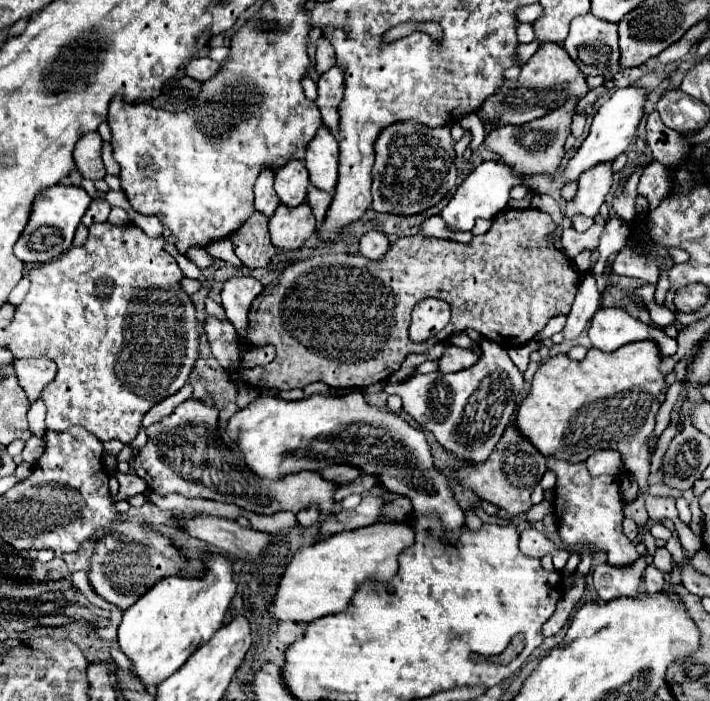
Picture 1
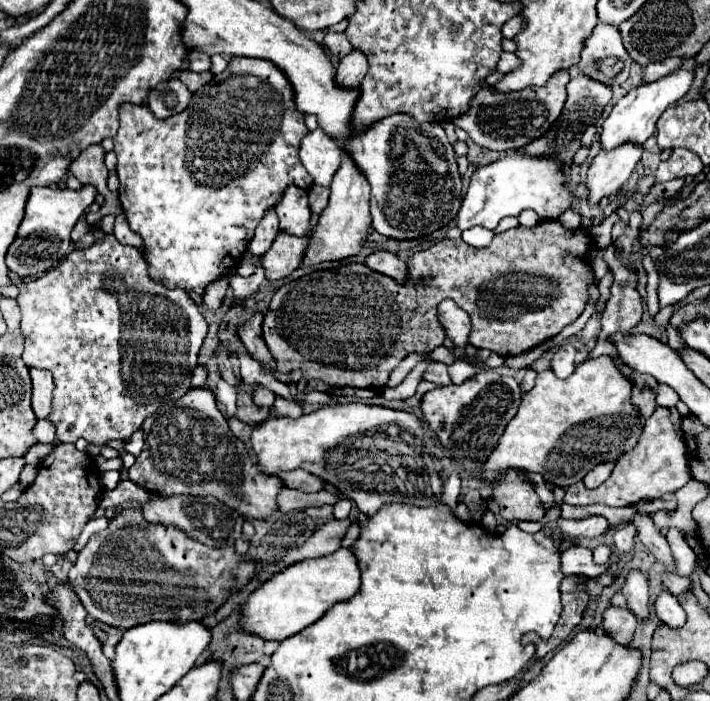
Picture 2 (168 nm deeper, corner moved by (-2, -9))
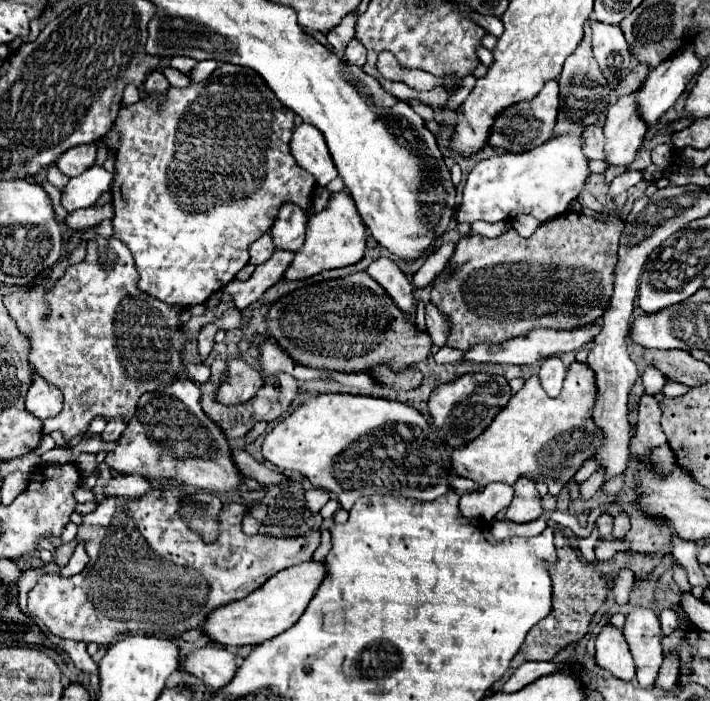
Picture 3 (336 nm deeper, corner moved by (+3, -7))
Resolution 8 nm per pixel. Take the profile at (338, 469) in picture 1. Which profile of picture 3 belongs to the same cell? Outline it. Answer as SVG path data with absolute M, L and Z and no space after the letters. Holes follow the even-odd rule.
M234 450L234 460L246 478L254 478L262 486L278 486L288 482L286 474L282 474L280 470L272 470L262 462L256 462L246 450Z

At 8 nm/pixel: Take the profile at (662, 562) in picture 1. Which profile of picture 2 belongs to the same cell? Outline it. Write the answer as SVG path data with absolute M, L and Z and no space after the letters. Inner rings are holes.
M667 572L667 574L663 574L663 586L665 586L665 590L669 590L673 596L679 596L679 594L683 594L683 592L689 590L689 578L681 578L681 576L677 576L677 574Z

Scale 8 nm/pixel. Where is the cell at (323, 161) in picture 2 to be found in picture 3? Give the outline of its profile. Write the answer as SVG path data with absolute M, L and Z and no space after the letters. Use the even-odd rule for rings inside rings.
M300 124L292 134L290 150L298 166L310 172L320 186L326 186L338 176L338 170L330 160L324 136L318 128L312 128L310 124Z

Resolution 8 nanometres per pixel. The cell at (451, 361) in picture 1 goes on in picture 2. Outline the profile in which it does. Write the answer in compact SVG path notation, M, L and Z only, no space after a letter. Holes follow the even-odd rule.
M433 362L427 366L427 370L423 372L423 380L427 382L433 382L437 386L447 386L451 382L449 374L447 374L447 366L441 364L441 362Z

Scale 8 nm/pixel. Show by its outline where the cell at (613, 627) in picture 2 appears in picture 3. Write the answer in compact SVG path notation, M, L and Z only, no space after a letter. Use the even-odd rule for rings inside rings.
M604 624L602 632L596 638L596 664L610 670L616 678L622 680L632 680L636 674L628 642L622 630L612 624Z

